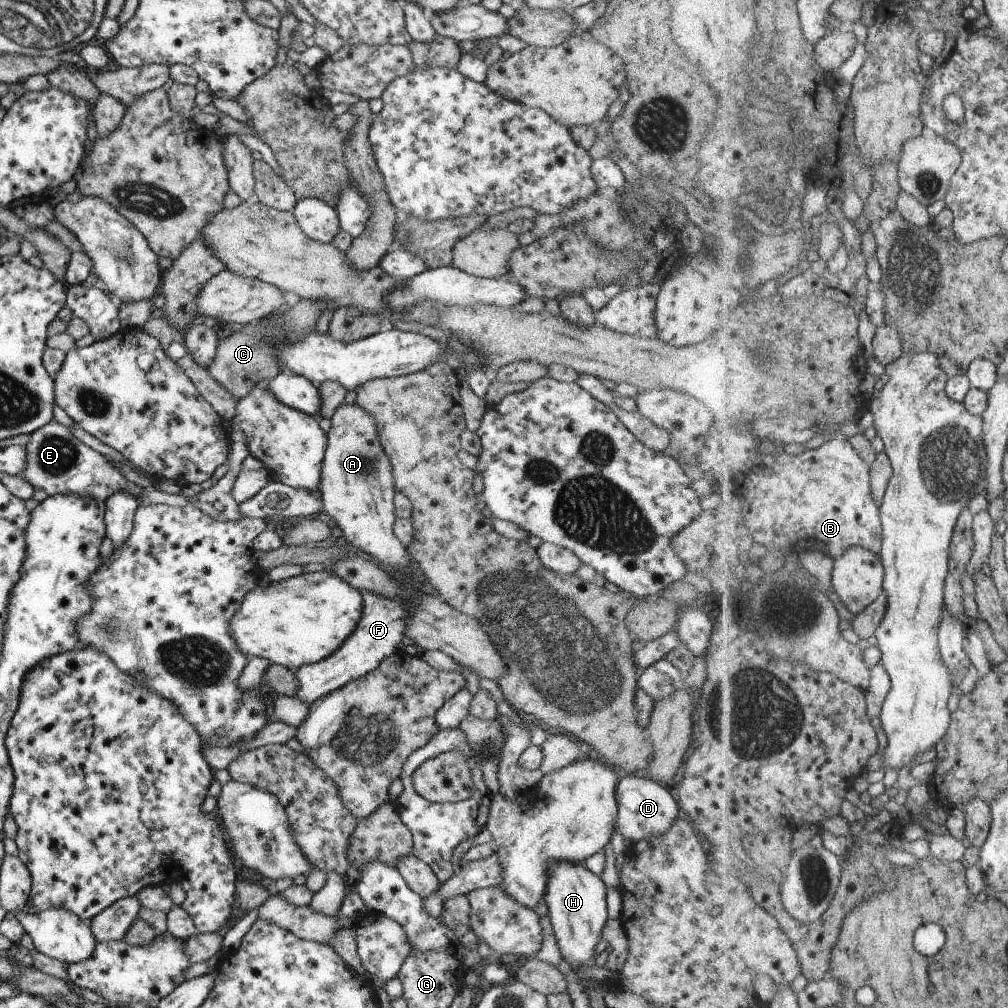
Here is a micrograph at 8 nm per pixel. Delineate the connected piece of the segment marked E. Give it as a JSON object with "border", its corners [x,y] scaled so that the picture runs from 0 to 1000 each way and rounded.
{"border":[[[54,417],[34,427],[25,444],[26,461],[19,472],[25,474],[34,486],[45,486],[48,492],[73,490],[103,498],[115,486],[128,487],[134,495],[141,486],[120,472],[104,452],[80,439],[72,434],[67,424]]]}

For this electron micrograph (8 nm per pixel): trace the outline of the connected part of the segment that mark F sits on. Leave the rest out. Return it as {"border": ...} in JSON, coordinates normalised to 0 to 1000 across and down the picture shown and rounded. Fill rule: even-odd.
{"border":[[[358,586],[357,590],[359,606],[351,626],[325,652],[313,659],[298,661],[292,667],[296,675],[296,686],[291,691],[308,698],[374,663],[381,653],[399,643],[398,633],[400,633],[402,616],[405,613],[403,599],[394,592],[384,593],[366,586]]]}

